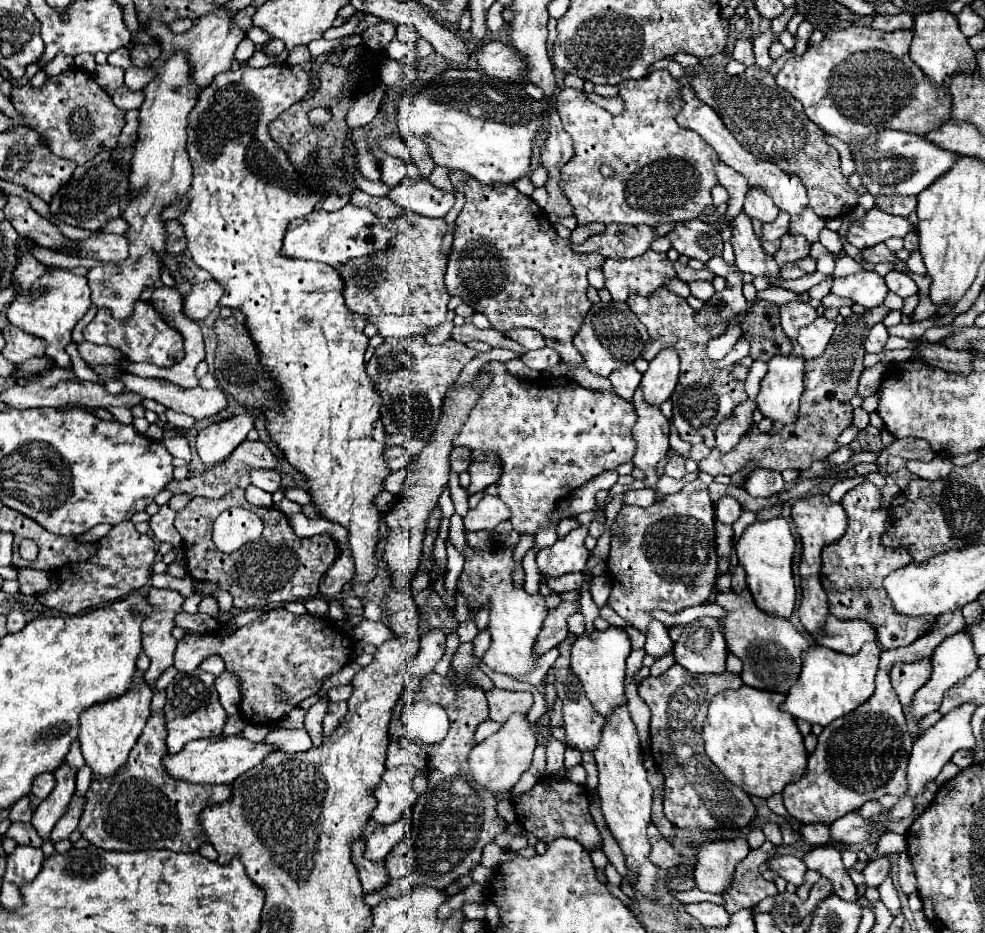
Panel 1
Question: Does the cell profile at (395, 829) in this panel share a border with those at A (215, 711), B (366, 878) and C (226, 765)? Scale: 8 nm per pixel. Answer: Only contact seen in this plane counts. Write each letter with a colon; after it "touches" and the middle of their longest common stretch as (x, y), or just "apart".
A: apart
B: touches (367, 858)
C: apart

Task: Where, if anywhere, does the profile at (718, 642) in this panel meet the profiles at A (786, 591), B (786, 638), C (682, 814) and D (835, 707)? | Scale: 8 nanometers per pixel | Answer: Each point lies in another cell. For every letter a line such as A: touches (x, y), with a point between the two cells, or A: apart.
A: apart
B: touches (724, 635)
C: touches (697, 673)
D: apart

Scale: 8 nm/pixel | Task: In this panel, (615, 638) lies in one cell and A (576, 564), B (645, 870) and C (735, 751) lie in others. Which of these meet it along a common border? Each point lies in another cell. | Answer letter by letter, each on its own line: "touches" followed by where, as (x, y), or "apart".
A: apart
B: touches (613, 709)
C: apart

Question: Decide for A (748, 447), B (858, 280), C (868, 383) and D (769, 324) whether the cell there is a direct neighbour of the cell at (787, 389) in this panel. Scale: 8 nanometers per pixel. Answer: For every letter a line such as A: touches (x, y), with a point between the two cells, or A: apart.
A: touches (799, 399)
B: apart
C: apart
D: touches (778, 354)

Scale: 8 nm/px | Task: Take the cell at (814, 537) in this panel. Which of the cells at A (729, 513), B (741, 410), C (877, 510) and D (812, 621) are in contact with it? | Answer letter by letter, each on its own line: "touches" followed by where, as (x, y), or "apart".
A: apart
B: apart
C: touches (834, 541)
D: touches (810, 577)

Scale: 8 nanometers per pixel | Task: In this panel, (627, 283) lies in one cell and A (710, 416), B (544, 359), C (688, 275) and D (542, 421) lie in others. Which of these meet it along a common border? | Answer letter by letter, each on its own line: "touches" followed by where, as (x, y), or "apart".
A: touches (644, 295)
B: apart
C: touches (674, 269)
D: apart

